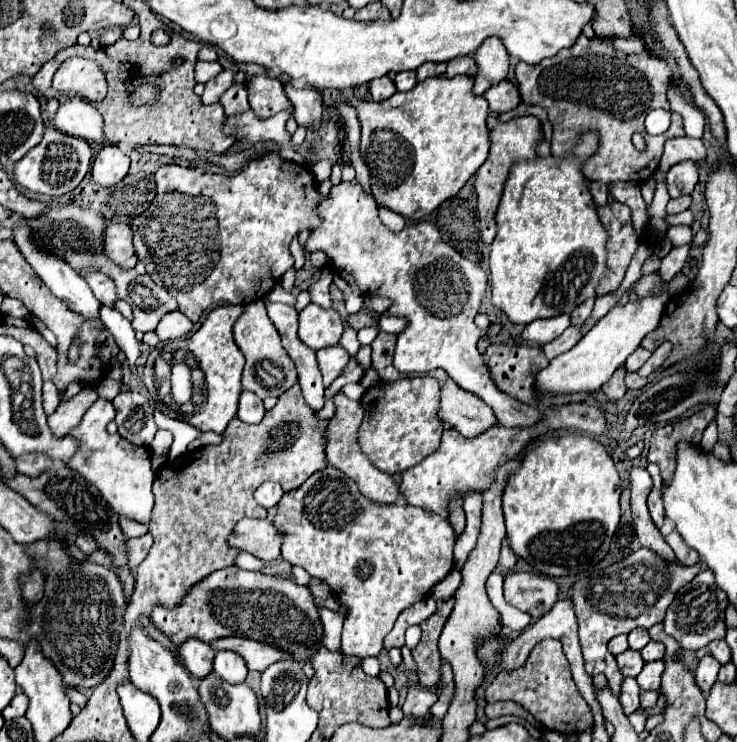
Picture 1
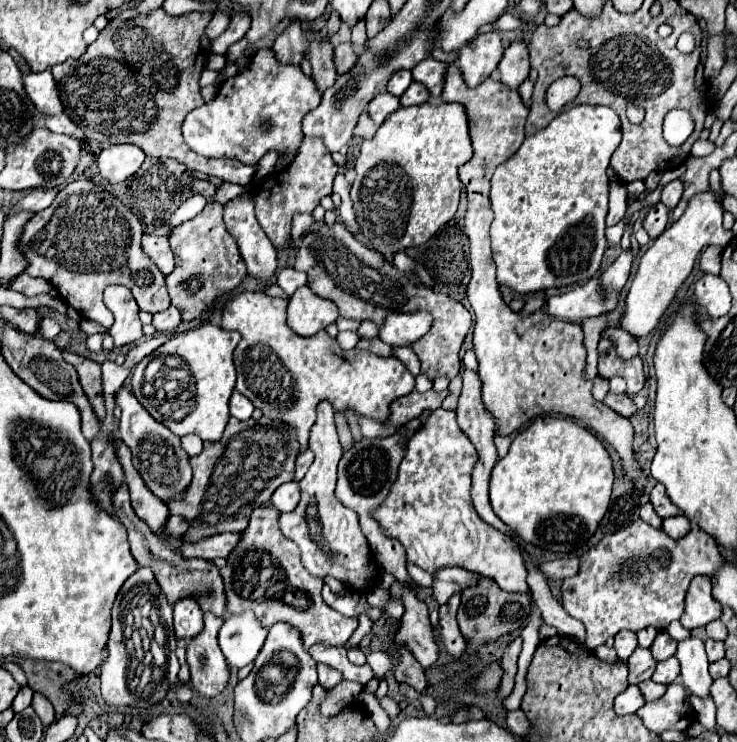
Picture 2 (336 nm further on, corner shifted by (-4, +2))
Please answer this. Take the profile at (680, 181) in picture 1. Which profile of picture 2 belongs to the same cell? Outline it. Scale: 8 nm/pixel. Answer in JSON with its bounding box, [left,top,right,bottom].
[660,179,684,209]

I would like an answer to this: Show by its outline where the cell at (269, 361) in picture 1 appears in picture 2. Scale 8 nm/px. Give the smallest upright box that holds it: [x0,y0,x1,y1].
[220,291,414,451]

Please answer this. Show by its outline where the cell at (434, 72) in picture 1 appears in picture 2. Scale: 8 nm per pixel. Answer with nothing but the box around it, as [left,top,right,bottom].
[400,81,430,107]

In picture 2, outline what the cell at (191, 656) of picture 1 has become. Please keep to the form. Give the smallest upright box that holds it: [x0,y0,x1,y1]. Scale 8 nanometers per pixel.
[174,599,202,639]

